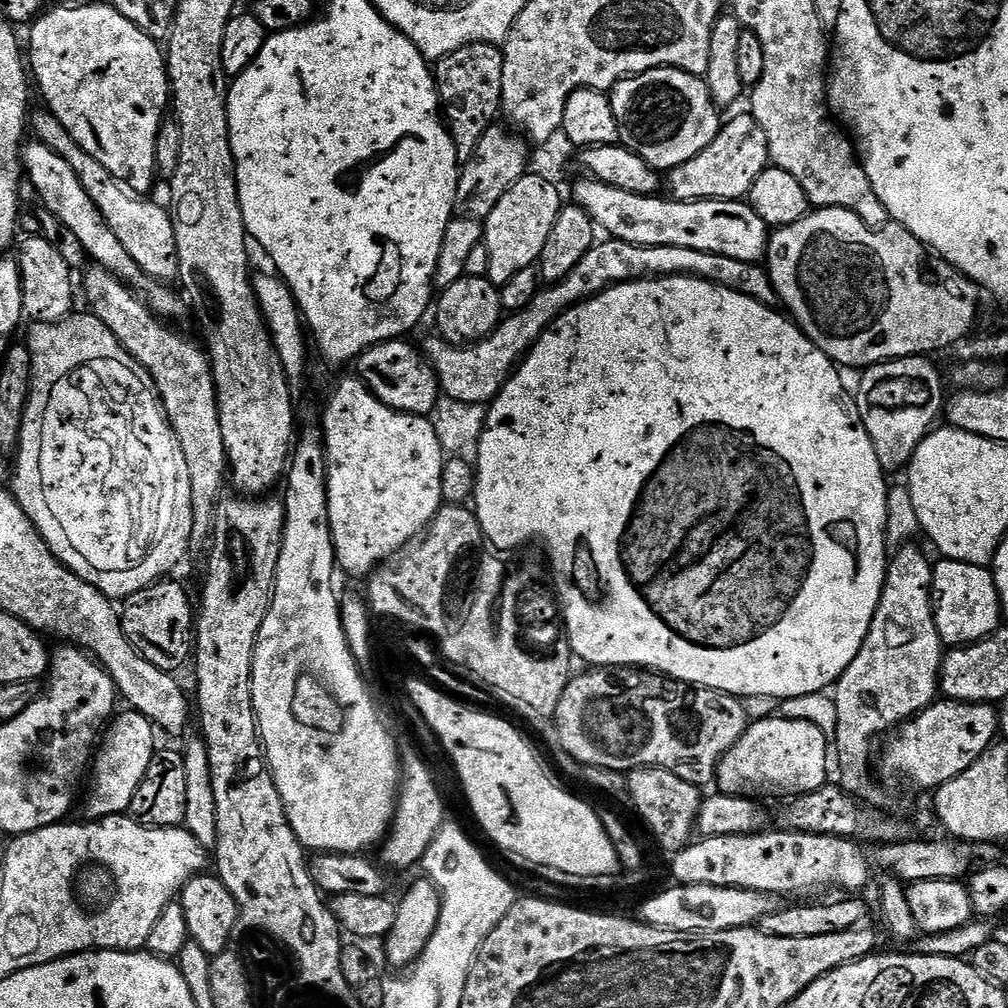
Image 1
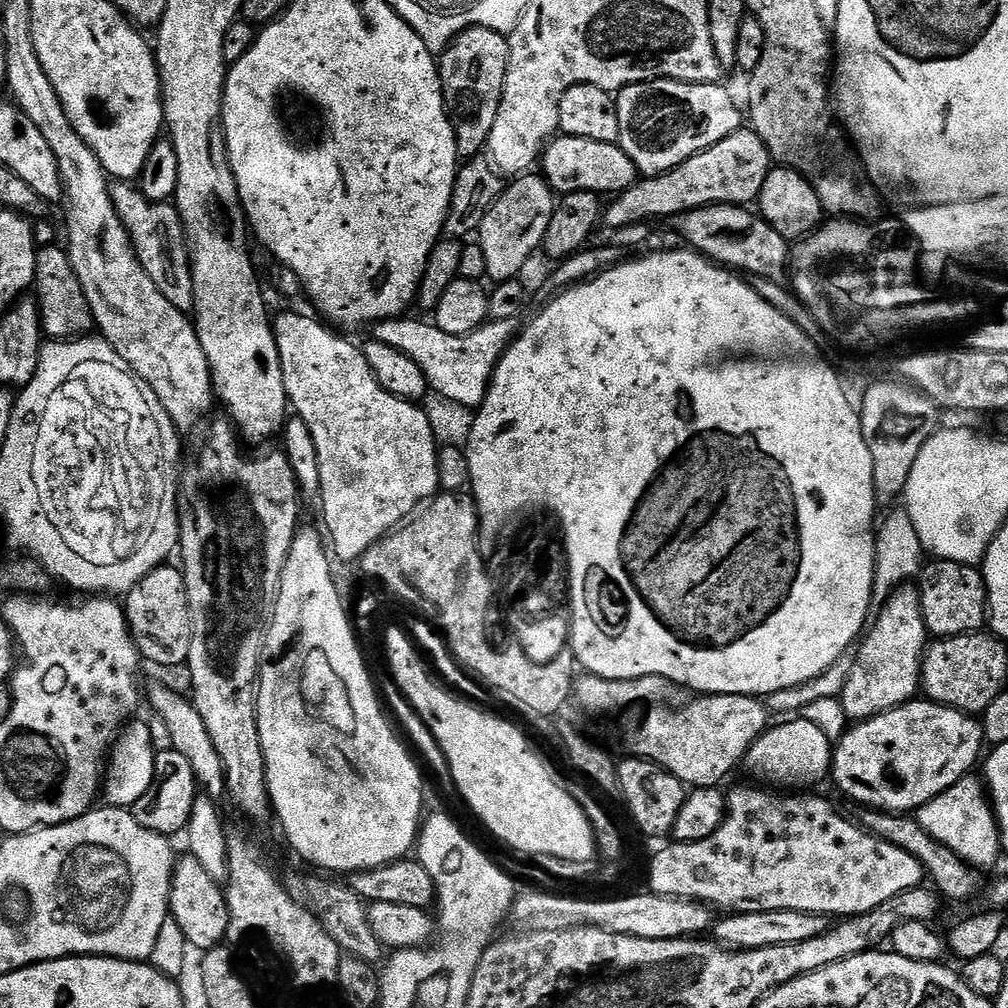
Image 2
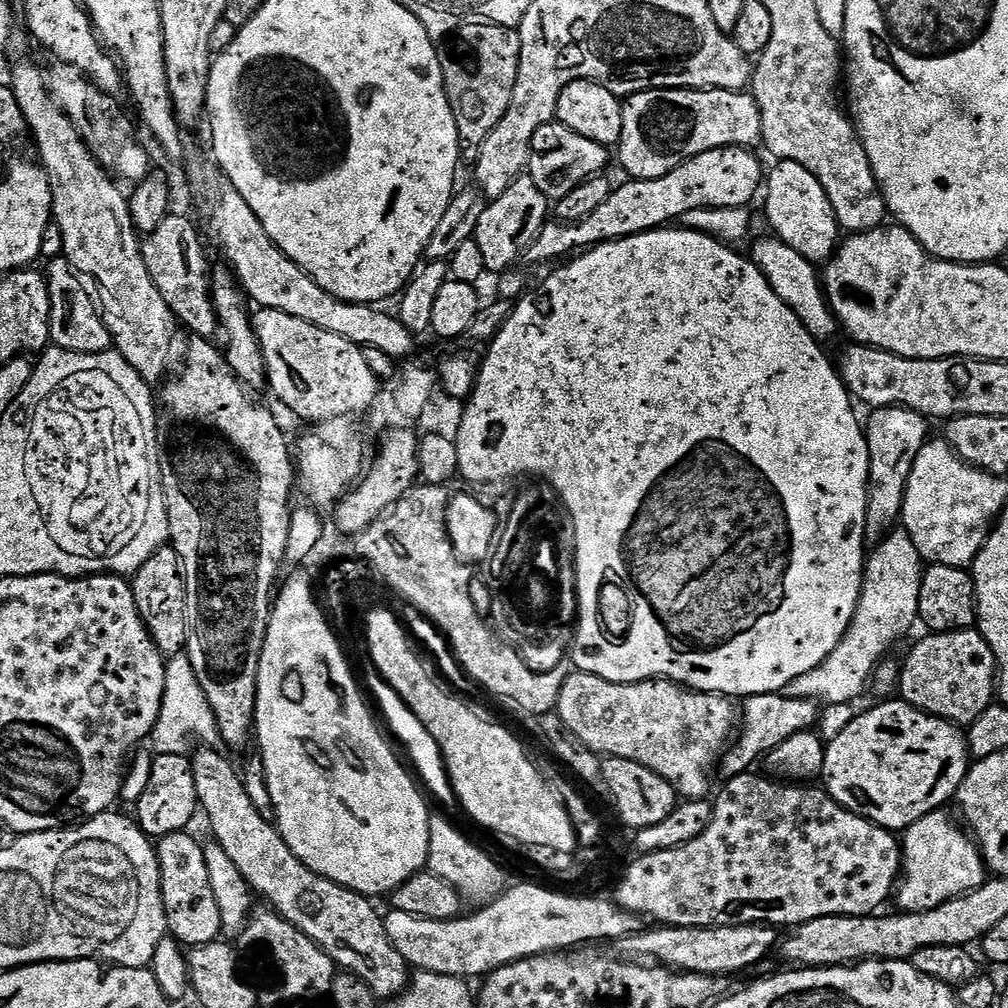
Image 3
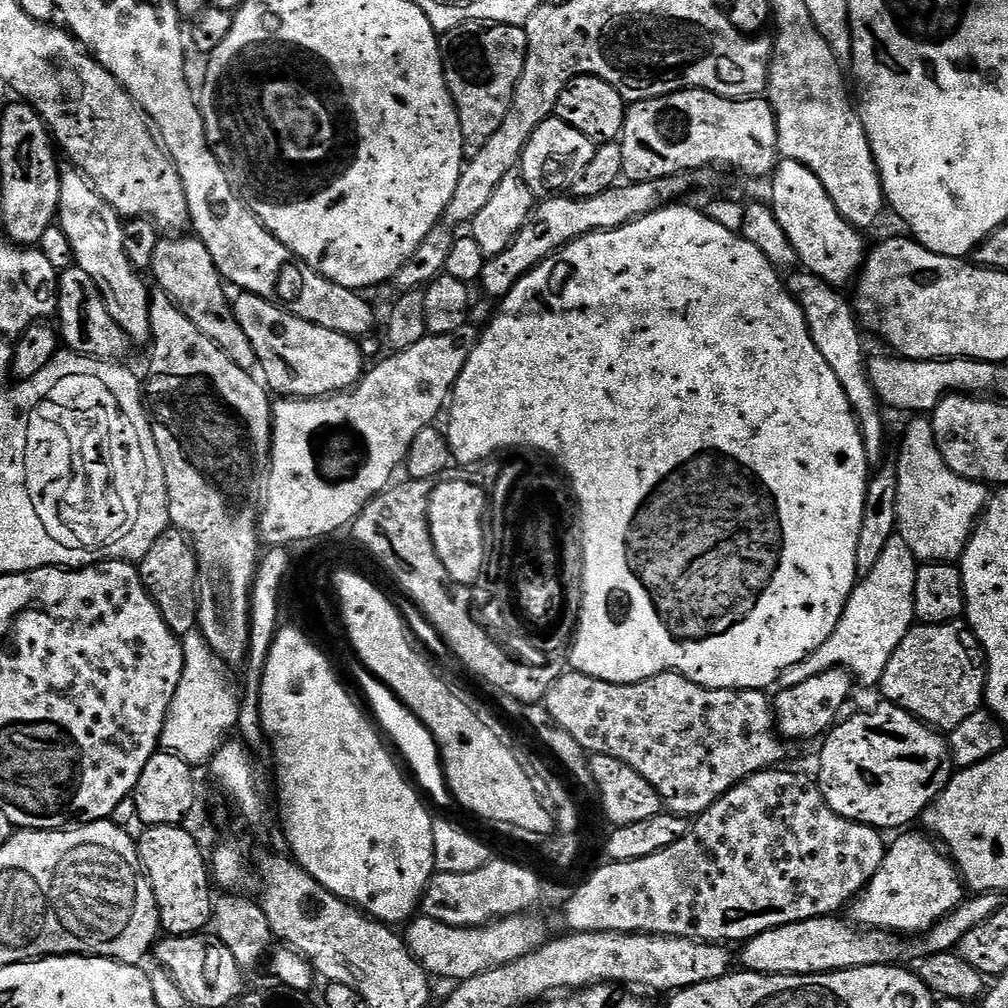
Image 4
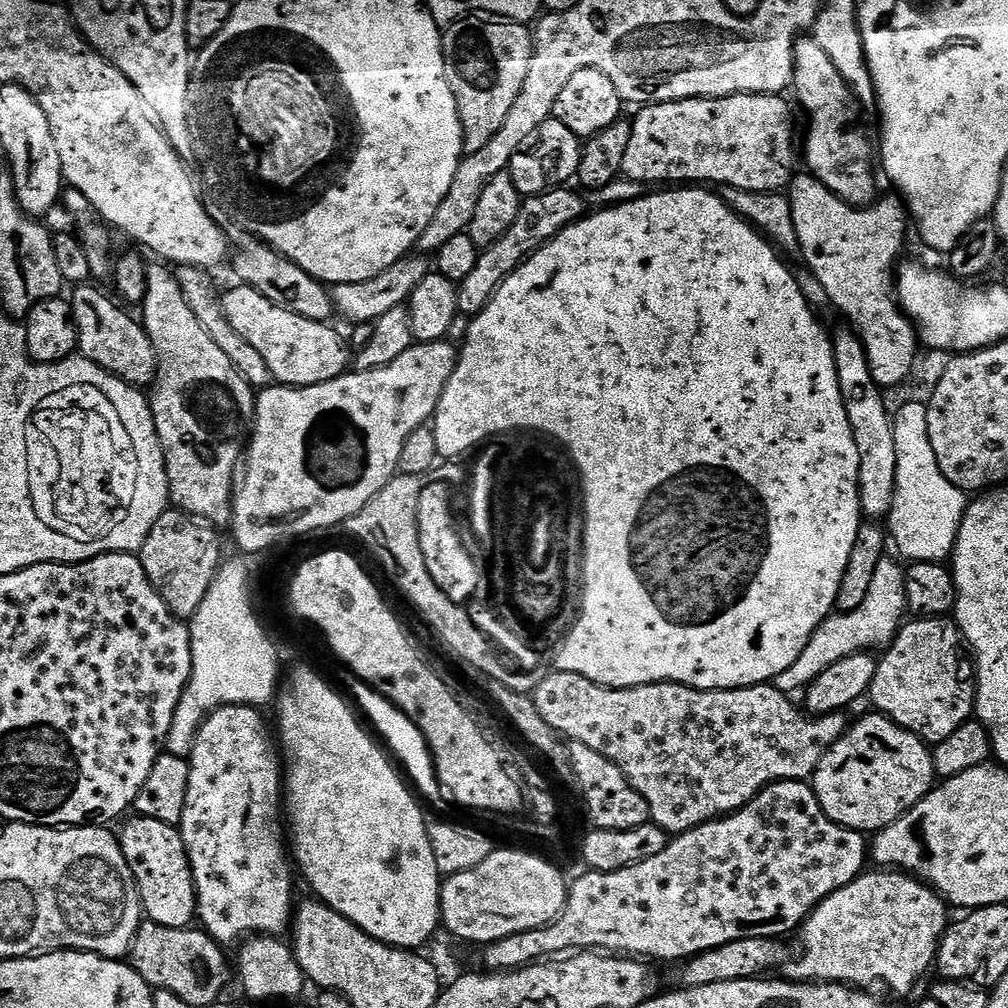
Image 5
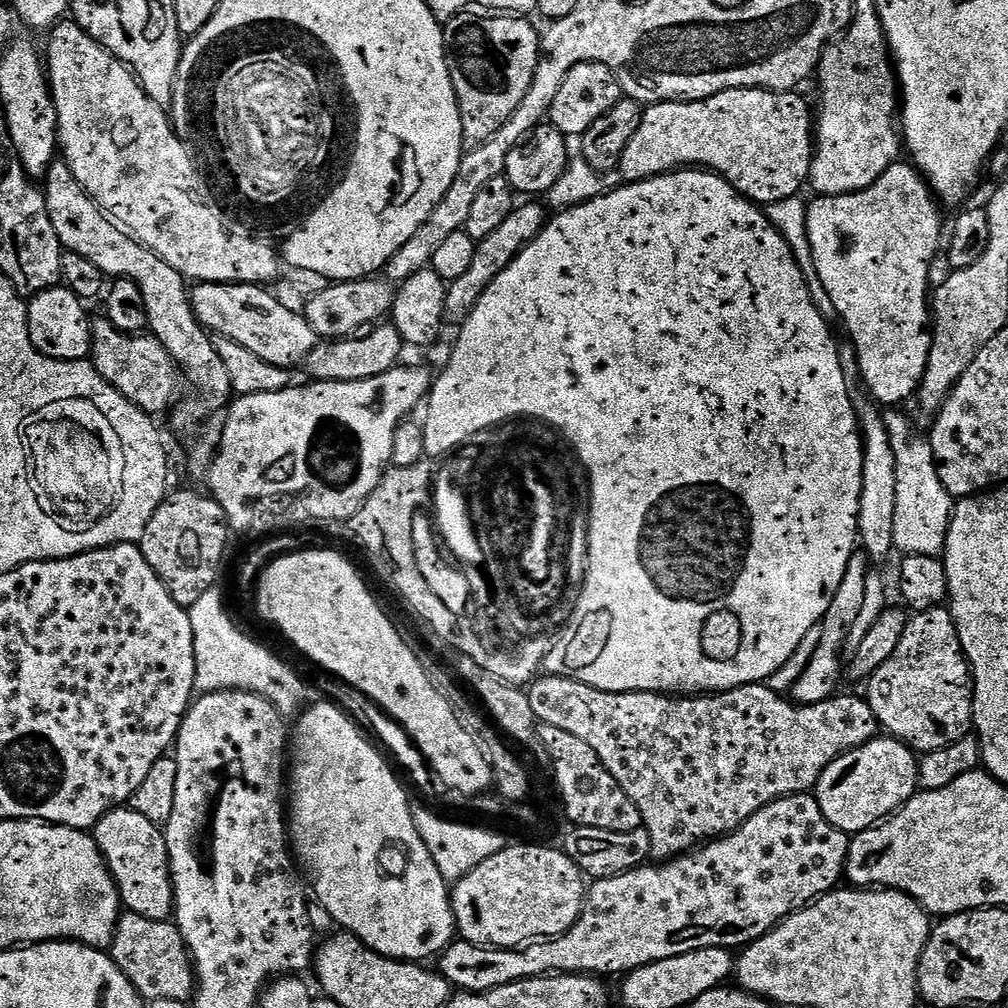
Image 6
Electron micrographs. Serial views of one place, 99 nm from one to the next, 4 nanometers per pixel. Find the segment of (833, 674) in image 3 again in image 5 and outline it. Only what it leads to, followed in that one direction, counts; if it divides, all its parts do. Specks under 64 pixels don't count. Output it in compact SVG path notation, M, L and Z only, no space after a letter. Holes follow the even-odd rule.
M890 564L887 565L886 570L881 571L880 575L874 578L874 582L870 582L866 602L862 602L856 612L833 614L822 621L818 630L810 638L810 642L806 642L806 650L798 654L798 662L794 662L790 670L782 670L782 674L776 676L774 686L779 692L796 694L798 691L799 693L807 689L808 685L814 682L814 678L822 674L822 670L834 666L834 662L842 662L842 658L855 652L877 650L876 648L880 647L883 649L895 640L896 633L900 631L902 621L905 619L908 603L904 581L905 569L899 568L896 564Z

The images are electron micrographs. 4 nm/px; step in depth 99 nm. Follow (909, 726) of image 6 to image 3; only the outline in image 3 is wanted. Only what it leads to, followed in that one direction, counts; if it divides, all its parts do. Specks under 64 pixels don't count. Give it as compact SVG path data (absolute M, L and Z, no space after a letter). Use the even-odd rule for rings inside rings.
M979 630L924 634L900 664L899 699L957 726L975 722L978 714L992 705L997 692L996 659Z

